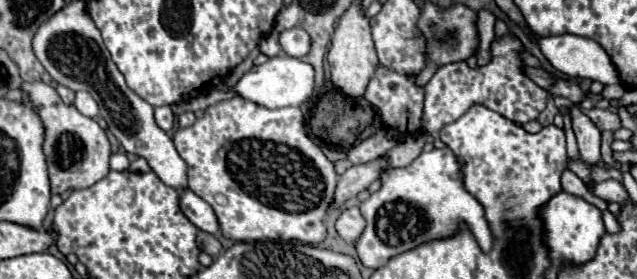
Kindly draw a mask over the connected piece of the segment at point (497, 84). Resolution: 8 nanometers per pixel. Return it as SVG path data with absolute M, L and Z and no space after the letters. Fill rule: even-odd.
M508 34L502 40L492 42L492 62L484 68L470 68L466 62L442 66L424 86L424 130L438 132L448 122L460 118L472 104L488 106L490 110L520 124L538 118L550 96L522 74L522 62L518 60L520 50L520 42Z

